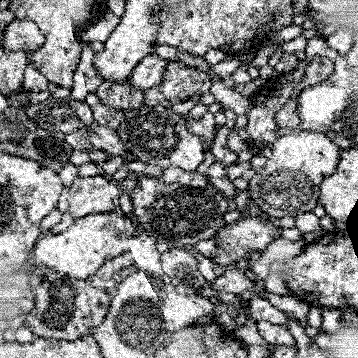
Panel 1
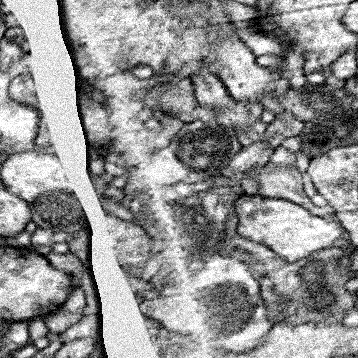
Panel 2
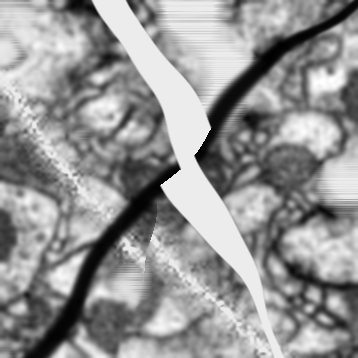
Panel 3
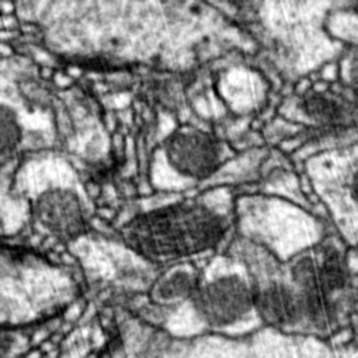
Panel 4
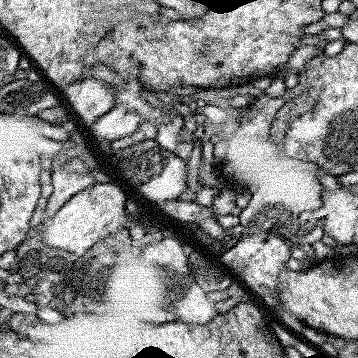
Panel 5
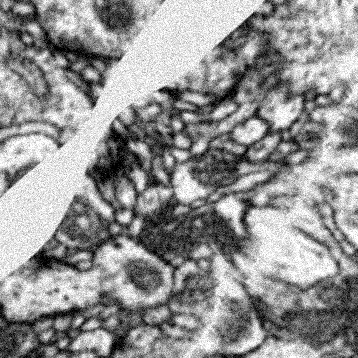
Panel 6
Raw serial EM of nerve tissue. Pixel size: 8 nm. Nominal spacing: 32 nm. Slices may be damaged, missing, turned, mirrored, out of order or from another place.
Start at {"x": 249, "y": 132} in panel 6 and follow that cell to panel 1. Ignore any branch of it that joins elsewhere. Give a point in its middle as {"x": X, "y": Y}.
{"x": 148, "y": 73}

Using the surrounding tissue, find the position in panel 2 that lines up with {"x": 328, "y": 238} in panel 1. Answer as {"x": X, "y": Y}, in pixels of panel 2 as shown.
{"x": 24, "y": 251}

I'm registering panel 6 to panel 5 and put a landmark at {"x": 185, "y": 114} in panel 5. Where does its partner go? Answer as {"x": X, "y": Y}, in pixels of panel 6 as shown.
{"x": 183, "y": 121}

